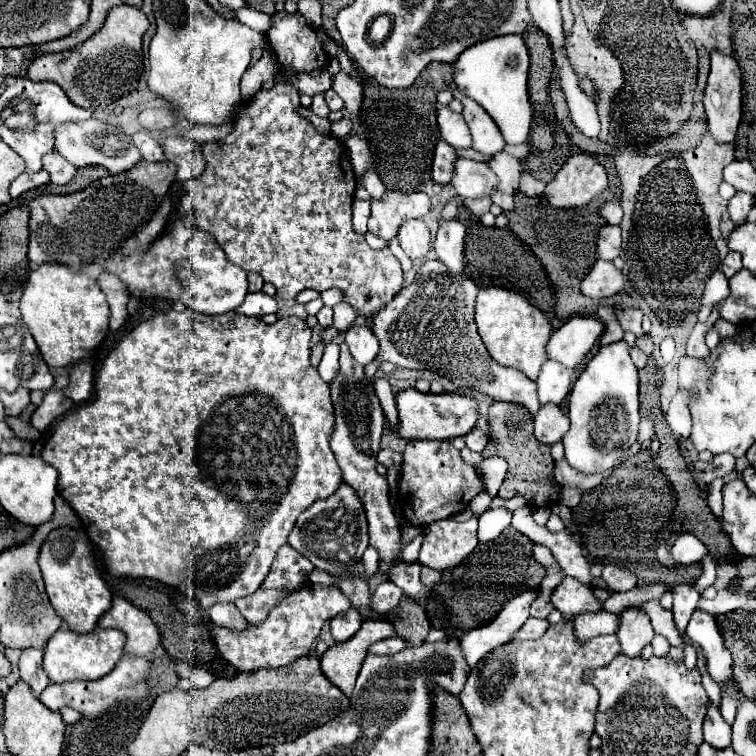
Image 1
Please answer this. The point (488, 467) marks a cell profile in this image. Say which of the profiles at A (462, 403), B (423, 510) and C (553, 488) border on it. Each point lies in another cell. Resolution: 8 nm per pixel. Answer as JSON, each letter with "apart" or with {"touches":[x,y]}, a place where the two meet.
{"A":"apart","B":{"touches":[481,478]},"C":{"touches":[506,469]}}

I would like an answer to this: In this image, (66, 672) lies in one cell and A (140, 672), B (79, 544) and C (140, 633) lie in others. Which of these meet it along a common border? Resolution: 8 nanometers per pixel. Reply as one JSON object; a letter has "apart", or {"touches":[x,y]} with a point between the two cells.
{"A":{"touches":[87,679]},"B":{"touches":[78,632]},"C":{"touches":[120,631]}}

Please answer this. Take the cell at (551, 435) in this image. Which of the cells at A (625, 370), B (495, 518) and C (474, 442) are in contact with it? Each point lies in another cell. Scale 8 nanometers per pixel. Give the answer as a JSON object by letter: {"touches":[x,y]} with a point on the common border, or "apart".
{"A":{"touches":[568,428]},"B":"apart","C":"apart"}

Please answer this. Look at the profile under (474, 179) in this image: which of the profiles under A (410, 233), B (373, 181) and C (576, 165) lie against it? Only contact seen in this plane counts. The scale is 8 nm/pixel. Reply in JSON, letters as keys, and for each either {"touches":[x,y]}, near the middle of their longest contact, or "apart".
{"A":"apart","B":"apart","C":"apart"}

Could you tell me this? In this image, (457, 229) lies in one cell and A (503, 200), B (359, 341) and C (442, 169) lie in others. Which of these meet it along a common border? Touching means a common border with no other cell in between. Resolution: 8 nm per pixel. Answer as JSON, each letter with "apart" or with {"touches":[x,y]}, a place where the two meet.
{"A":"apart","B":"apart","C":"apart"}

